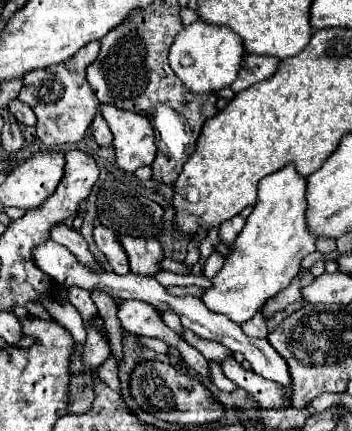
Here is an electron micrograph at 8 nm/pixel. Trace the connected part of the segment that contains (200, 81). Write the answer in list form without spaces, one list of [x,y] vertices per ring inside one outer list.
[[[197,19],[195,23],[183,27],[181,35],[175,37],[175,43],[171,45],[169,51],[169,63],[175,75],[195,93],[211,93],[219,91],[223,87],[229,87],[233,79],[237,79],[241,59],[243,59],[243,41],[237,33],[233,33],[225,25],[211,25],[211,23],[201,23]]]

